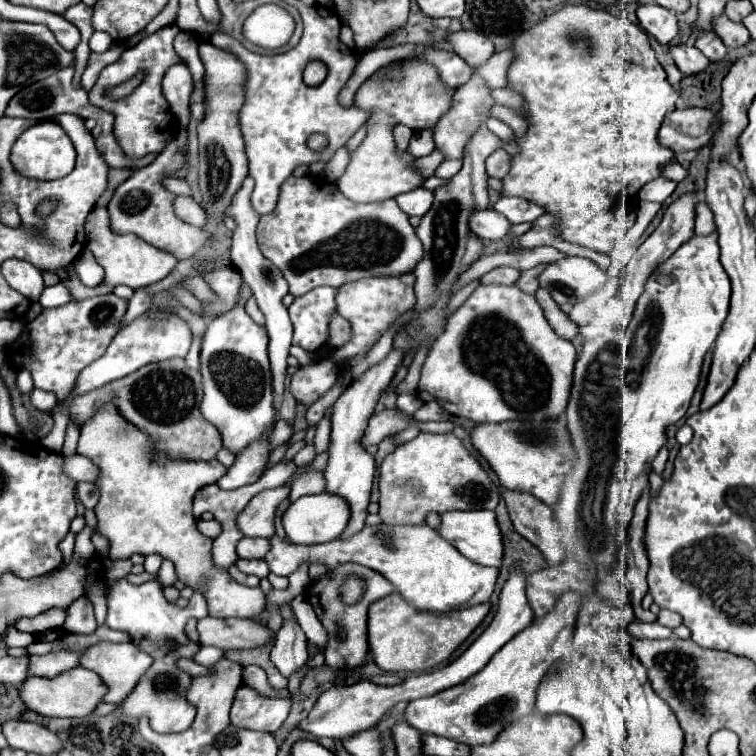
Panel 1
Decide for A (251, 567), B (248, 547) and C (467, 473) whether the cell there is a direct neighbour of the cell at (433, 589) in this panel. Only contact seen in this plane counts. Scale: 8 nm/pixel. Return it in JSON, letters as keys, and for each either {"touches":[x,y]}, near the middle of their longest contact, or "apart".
{"A":{"touches":[267,564]},"B":{"touches":[269,548]},"C":{"touches":[402,526]}}

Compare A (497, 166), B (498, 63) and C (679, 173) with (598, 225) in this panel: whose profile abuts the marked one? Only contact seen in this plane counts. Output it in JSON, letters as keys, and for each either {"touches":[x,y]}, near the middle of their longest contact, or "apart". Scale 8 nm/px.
{"A":{"touches":[509,169]},"B":{"touches":[510,66]},"C":{"touches":[667,163]}}

